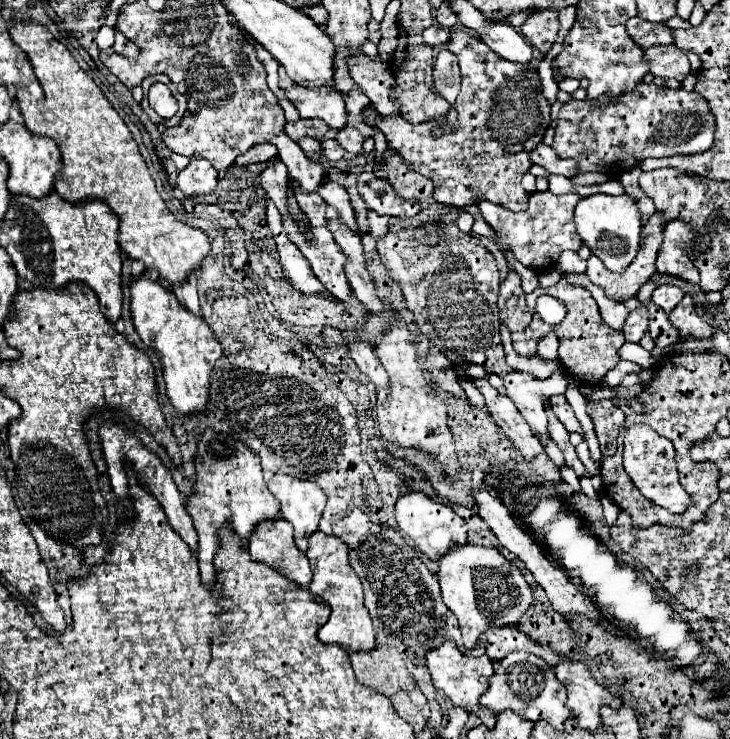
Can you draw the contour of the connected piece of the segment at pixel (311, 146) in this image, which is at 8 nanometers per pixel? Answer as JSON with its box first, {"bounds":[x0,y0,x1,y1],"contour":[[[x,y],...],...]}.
{"bounds":[298,139,322,163],"contour":[[[302,139],[298,145],[302,147],[302,151],[304,151],[310,159],[322,163],[322,161],[320,161],[320,141],[314,141],[314,139]]]}

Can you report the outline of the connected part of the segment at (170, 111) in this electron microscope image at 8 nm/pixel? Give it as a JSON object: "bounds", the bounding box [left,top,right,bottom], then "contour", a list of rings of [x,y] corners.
{"bounds":[148,83,178,117],"contour":[[[152,83],[150,93],[148,93],[148,101],[150,101],[150,107],[160,117],[174,117],[178,111],[178,101],[164,83]]]}

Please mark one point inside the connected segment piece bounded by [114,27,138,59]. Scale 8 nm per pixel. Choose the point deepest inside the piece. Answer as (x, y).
(128, 49)

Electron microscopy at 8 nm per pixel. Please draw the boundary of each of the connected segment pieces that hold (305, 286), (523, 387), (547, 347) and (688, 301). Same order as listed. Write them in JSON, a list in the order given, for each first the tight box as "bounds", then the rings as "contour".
[{"bounds":[264,199,334,301],"contour":[[[264,199],[266,205],[266,219],[268,219],[268,227],[274,235],[274,241],[278,245],[278,253],[280,253],[280,263],[284,269],[284,275],[288,279],[288,283],[304,293],[304,295],[322,295],[330,301],[334,301],[334,297],[330,295],[330,291],[326,291],[326,287],[322,287],[322,283],[318,281],[318,277],[312,273],[310,263],[306,261],[306,257],[302,255],[302,251],[298,249],[298,245],[294,245],[290,241],[290,237],[286,235],[286,229],[282,227],[282,215],[280,211],[274,207],[274,203],[270,203],[270,199]]]},{"bounds":[504,373,568,443],"contour":[[[526,373],[506,375],[504,377],[506,395],[516,403],[522,417],[528,421],[532,431],[538,435],[538,439],[544,443],[550,439],[548,435],[548,417],[546,409],[542,405],[544,395],[558,395],[566,393],[568,381],[562,373],[554,373],[552,377],[540,381]]]},{"bounds":[538,333,558,361],"contour":[[[548,333],[546,337],[540,339],[540,343],[538,343],[538,357],[554,361],[558,357],[556,351],[558,351],[558,337],[554,333]]]},{"bounds":[668,295,712,339],"contour":[[[684,295],[678,307],[668,315],[670,323],[680,331],[680,335],[694,335],[700,339],[706,339],[712,335],[712,325],[704,321],[704,317],[698,313],[694,301],[690,295]]]}]

